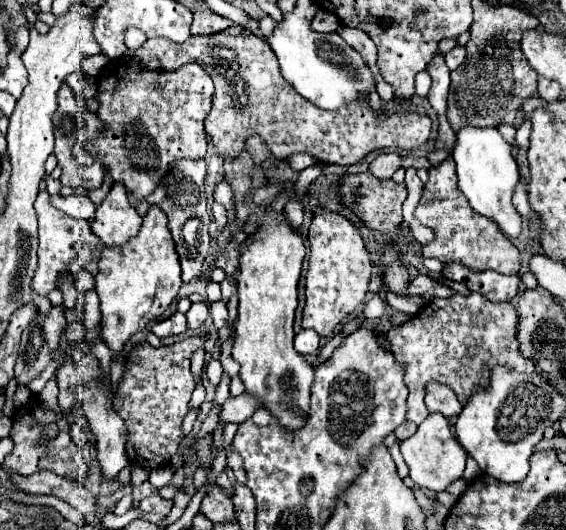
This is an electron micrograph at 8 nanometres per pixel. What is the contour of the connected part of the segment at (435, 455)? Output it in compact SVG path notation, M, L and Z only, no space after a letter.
M434 412L430 414L414 432L414 436L410 436L408 440L404 440L400 444L402 456L410 468L410 478L428 490L434 492L444 492L454 480L462 478L464 474L464 464L466 464L466 452L464 448L454 440L452 432L450 432L450 424L448 418L444 418L442 414Z

